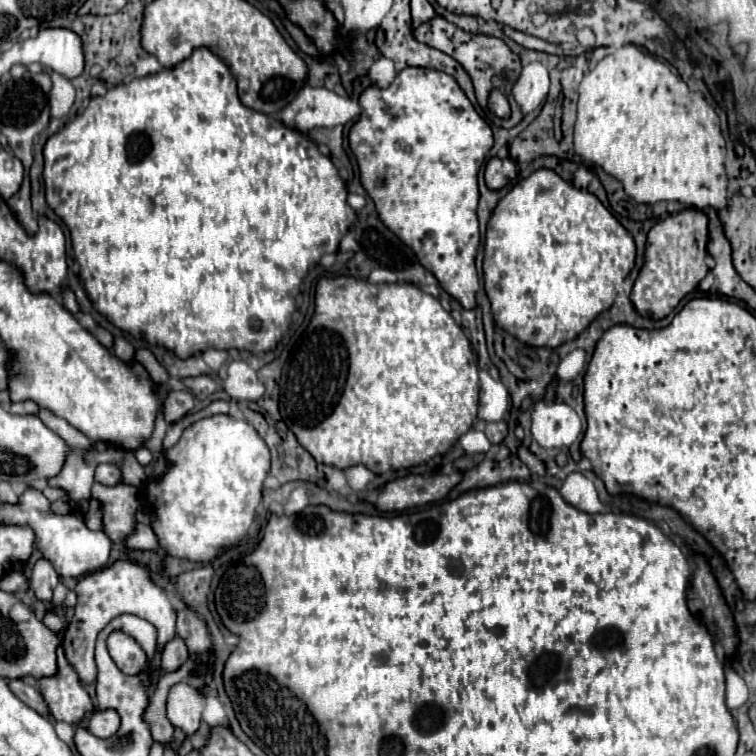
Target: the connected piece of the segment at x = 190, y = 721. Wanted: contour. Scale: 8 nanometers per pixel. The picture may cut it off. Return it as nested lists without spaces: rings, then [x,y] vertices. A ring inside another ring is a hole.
[[[178,683],[170,689],[168,695],[168,719],[174,727],[182,729],[186,735],[194,735],[200,729],[202,711],[206,705],[206,697],[200,693],[200,689]]]

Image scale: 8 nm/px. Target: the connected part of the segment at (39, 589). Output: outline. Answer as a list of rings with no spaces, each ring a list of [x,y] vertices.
[[[38,559],[32,569],[32,577],[30,577],[30,585],[32,585],[36,597],[42,601],[50,601],[52,591],[58,585],[58,581],[60,581],[60,577],[58,577],[56,569],[52,567],[52,563],[48,559]]]

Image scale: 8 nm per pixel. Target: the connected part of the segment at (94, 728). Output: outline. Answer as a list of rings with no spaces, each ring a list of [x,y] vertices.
[[[114,709],[94,711],[90,717],[90,723],[88,723],[88,729],[92,735],[108,739],[116,734],[120,723],[120,716]]]

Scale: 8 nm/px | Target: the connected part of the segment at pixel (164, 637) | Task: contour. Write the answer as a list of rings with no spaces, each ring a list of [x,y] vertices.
[[[118,561],[108,569],[102,569],[98,573],[86,575],[78,585],[76,585],[76,607],[74,607],[74,617],[64,633],[62,649],[66,653],[66,659],[70,665],[76,669],[80,675],[80,681],[94,683],[96,681],[96,663],[94,663],[94,643],[96,635],[102,631],[102,627],[122,613],[132,613],[148,620],[158,629],[158,649],[162,649],[174,635],[176,635],[176,611],[170,605],[164,589],[154,585],[146,573],[136,563],[130,561]]]

